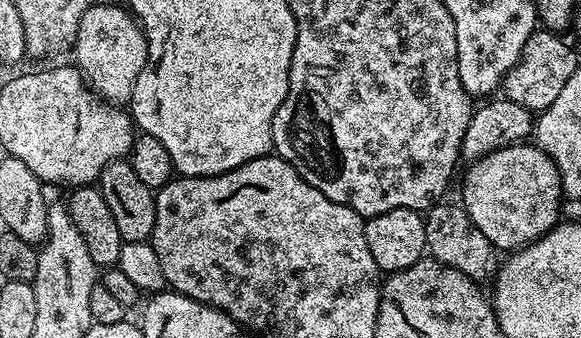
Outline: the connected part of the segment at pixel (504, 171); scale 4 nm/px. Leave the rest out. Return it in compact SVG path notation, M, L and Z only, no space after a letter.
M532 143L507 145L498 151L486 154L482 159L471 162L464 173L464 210L470 215L474 227L490 239L497 251L515 251L523 249L531 241L546 235L558 224L562 217L562 190L560 173L542 150Z

